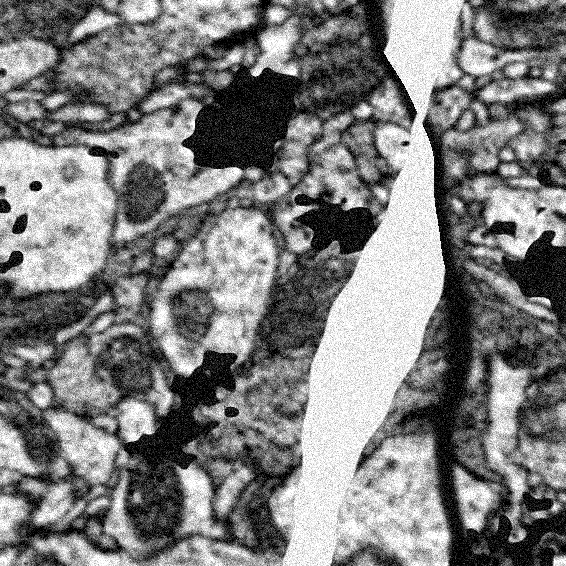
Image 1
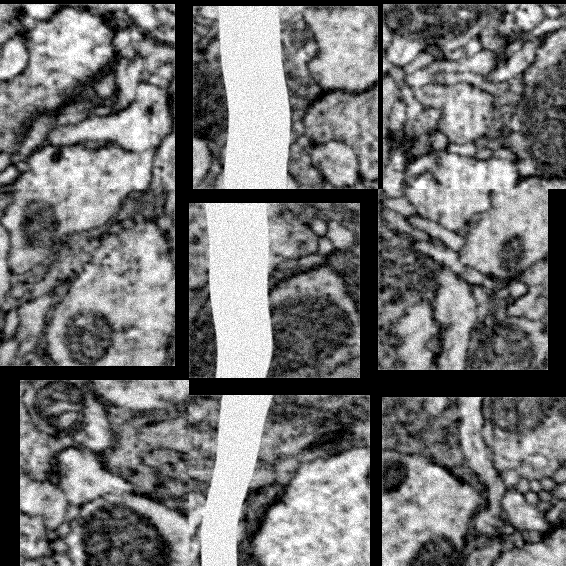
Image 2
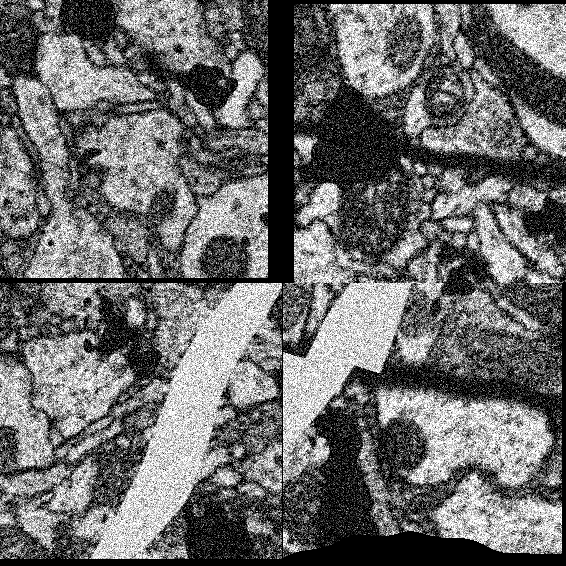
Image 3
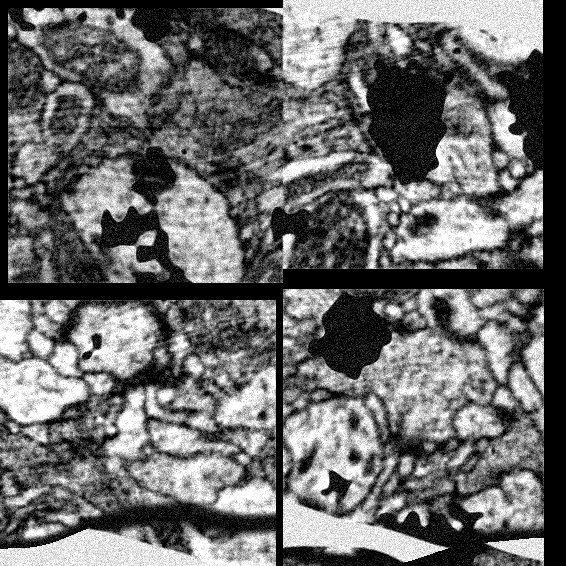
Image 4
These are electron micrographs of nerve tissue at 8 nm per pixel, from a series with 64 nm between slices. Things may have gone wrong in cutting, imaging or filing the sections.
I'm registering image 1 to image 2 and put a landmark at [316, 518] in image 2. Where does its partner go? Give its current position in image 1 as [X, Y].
[377, 493]

